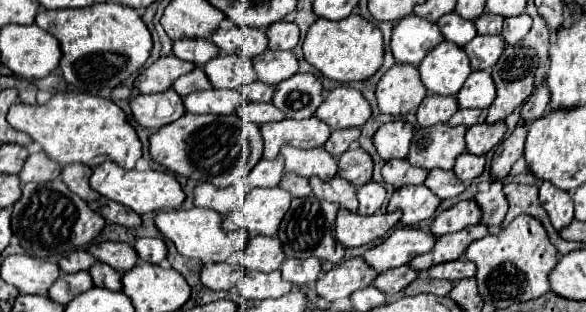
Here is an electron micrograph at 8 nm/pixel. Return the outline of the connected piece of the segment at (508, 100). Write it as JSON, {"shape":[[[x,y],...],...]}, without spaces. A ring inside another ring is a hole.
{"shape":[[[515,46],[507,48],[501,56],[501,62],[493,66],[493,82],[497,86],[497,98],[489,106],[487,124],[495,124],[497,120],[505,120],[517,106],[525,102],[525,98],[533,92],[537,56],[531,48]]]}

